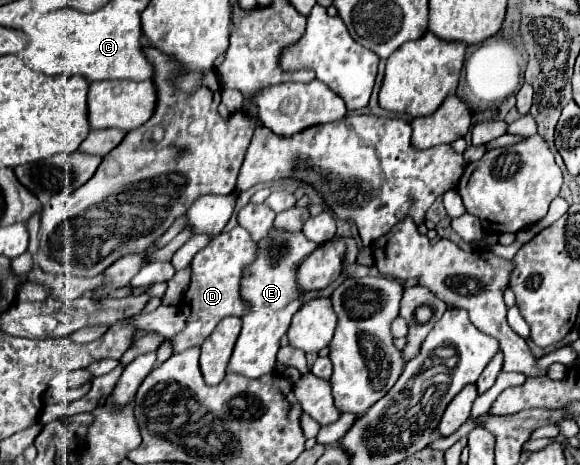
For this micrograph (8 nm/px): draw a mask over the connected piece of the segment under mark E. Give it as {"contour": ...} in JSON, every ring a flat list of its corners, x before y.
{"contour":[[272,227,264,239,256,243,256,259,244,267,240,281,240,297,248,305,248,313,242,315,242,333,236,341,228,371,246,377,262,377,274,371,276,353,280,349,280,337,288,331,294,313,302,307,304,291,296,283,296,269,318,247,308,241,302,231,286,231]]}

